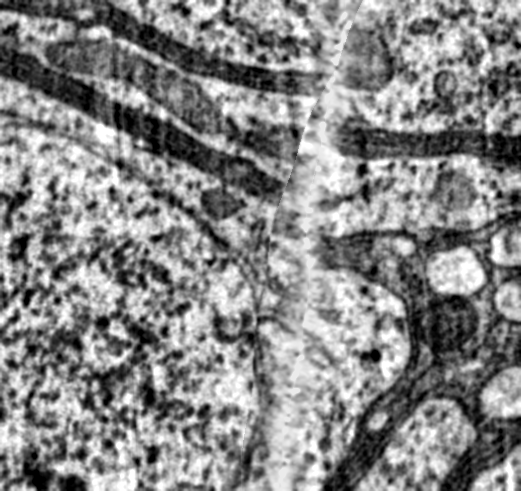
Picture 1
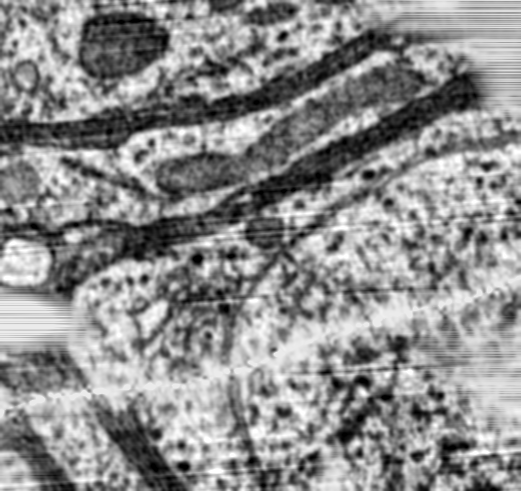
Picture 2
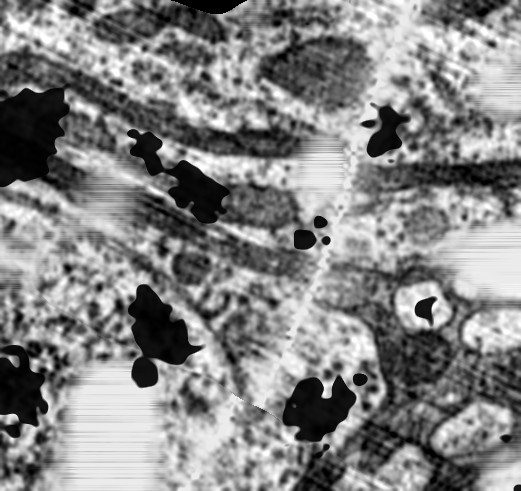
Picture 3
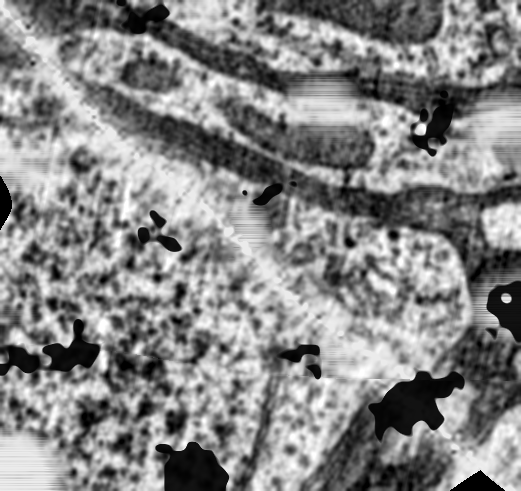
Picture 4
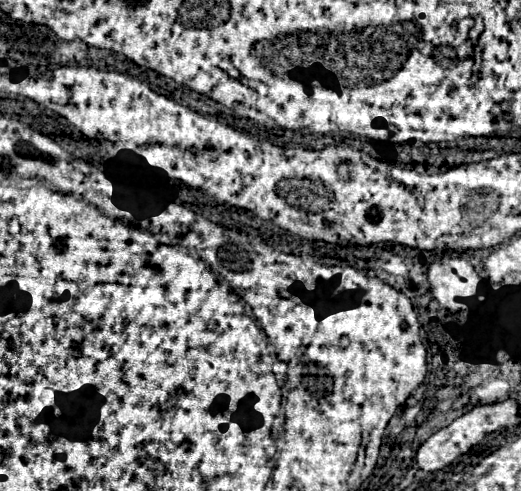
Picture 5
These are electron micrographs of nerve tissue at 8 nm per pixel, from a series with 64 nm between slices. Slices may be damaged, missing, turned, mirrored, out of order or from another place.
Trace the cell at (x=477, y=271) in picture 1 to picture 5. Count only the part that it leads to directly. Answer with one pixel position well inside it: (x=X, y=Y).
(x=453, y=282)

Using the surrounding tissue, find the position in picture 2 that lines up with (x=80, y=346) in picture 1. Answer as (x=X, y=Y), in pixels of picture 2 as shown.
(x=422, y=368)

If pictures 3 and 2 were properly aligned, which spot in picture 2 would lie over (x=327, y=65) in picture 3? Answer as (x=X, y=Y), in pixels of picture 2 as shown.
(x=119, y=34)

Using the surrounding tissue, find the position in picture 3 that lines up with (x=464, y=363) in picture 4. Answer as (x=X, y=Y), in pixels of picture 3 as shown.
(x=373, y=440)

